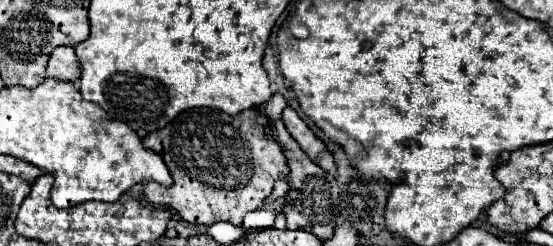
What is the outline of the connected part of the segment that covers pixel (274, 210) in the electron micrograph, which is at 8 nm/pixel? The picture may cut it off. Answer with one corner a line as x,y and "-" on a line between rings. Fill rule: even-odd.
278,197
276,199
276,205
270,205
268,209
258,209
258,211
252,211
244,217
244,229
270,229
274,227
274,221
276,221
276,215
282,213
286,205
286,197

